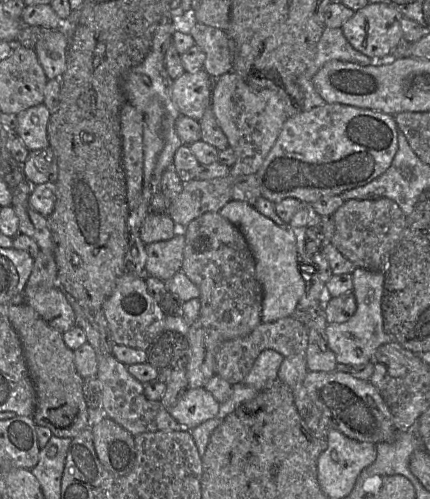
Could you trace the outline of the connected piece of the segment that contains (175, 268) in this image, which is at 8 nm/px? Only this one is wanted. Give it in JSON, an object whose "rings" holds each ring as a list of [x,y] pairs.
{"rings":[[[183,229],[172,239],[147,244],[146,276],[167,281],[181,271],[185,248]]]}

